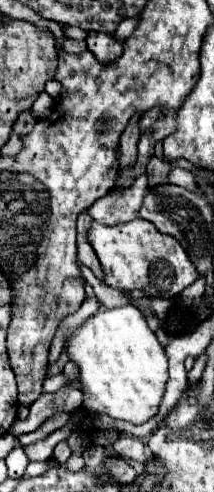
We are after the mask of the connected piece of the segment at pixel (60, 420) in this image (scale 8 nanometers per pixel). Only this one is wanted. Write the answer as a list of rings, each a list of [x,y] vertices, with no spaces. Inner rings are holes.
[[[59,413],[54,415],[53,417],[47,419],[46,423],[37,429],[37,431],[20,435],[20,443],[25,446],[45,439],[45,437],[47,437],[52,432],[64,427],[68,423],[69,418],[70,415],[67,413]]]

